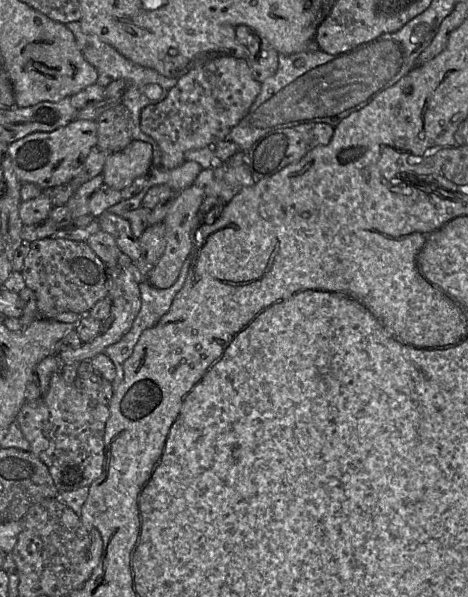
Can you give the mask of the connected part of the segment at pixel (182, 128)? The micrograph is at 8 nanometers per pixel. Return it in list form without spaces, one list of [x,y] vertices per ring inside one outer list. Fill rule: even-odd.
[[[228,55],[212,58],[179,77],[161,102],[146,106],[141,112],[140,128],[158,144],[161,167],[174,169],[185,161],[184,154],[188,150],[201,149],[226,139],[232,128],[248,113],[260,90],[261,83],[254,79],[246,59]]]

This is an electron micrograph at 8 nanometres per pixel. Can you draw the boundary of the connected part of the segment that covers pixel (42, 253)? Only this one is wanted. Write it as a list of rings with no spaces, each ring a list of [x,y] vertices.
[[[49,237],[31,242],[28,247],[21,273],[26,287],[36,295],[38,316],[42,320],[53,320],[57,315],[68,312],[87,315],[98,301],[108,296],[107,267],[86,242]]]

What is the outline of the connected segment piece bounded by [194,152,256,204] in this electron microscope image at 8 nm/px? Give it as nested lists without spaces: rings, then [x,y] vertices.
[[[238,152],[221,166],[202,169],[194,181],[205,196],[216,196],[228,203],[243,188],[252,186],[256,180],[243,162],[243,152]]]

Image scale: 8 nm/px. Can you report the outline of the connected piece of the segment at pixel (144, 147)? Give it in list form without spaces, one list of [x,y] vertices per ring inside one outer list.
[[[133,140],[123,150],[109,154],[103,171],[104,185],[122,191],[136,178],[148,175],[152,168],[150,144]]]

